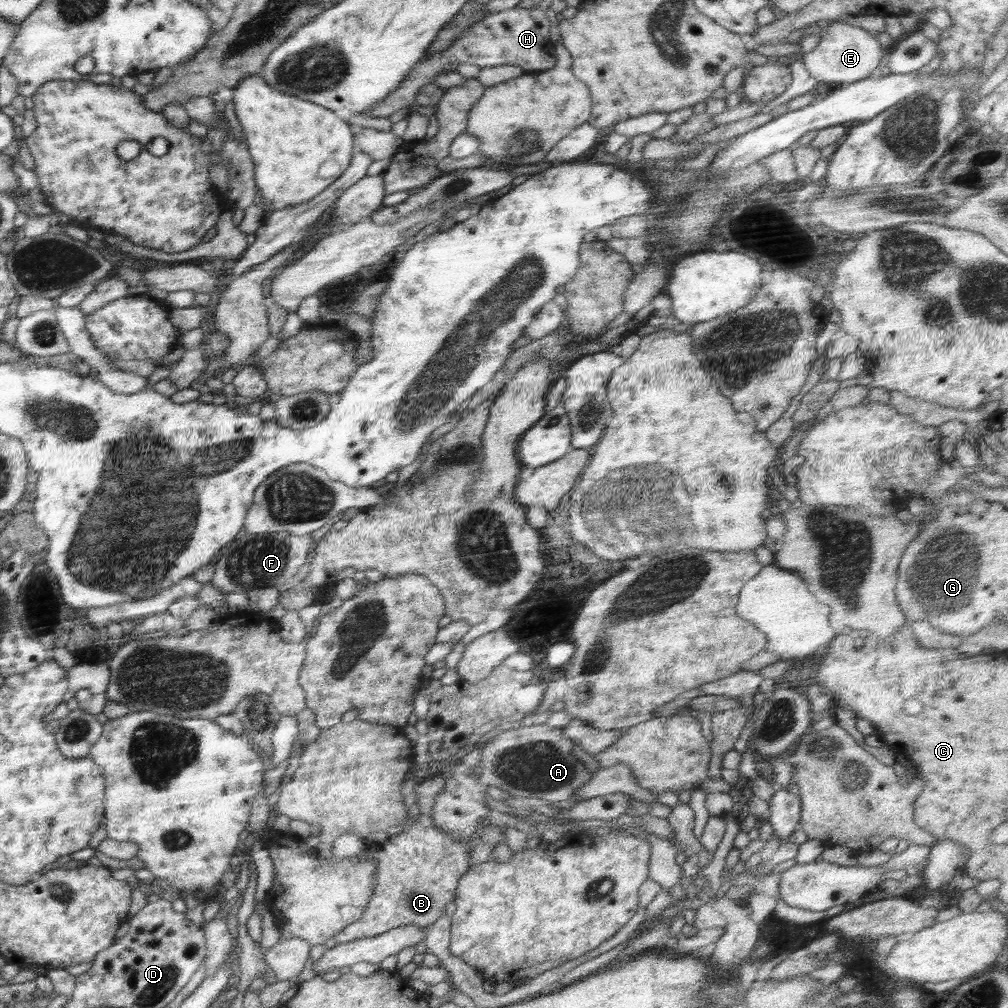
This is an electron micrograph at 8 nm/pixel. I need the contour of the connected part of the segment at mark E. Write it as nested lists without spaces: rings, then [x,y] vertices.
[[[830,21],[830,25],[823,26],[820,33],[819,44],[811,51],[803,56],[803,62],[806,71],[817,80],[823,83],[836,83],[838,85],[846,83],[854,83],[875,75],[879,65],[884,58],[884,49],[878,43],[878,39],[871,32],[864,28],[856,28],[852,24],[845,21]]]

